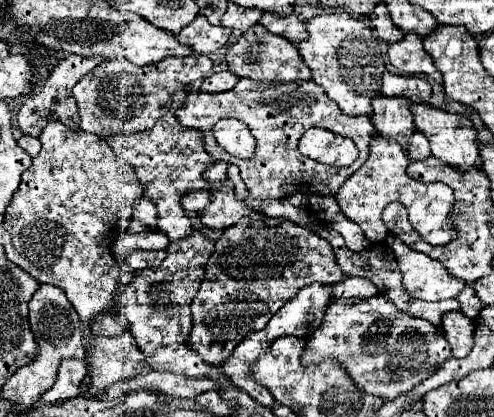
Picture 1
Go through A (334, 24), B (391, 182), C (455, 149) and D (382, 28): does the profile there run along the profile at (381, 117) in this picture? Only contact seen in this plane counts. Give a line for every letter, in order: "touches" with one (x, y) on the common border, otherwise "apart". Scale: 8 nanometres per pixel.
A: touches (371, 105)
B: touches (391, 139)
C: touches (412, 116)
D: apart

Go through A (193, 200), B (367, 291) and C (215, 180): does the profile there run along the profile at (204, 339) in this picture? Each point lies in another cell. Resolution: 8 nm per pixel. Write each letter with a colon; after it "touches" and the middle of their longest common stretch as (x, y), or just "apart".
A: apart
B: touches (341, 281)
C: touches (240, 218)

